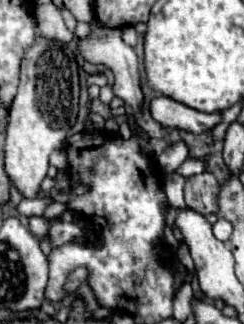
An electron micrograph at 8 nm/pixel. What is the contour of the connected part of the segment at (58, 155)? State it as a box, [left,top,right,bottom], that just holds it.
[48,149,68,178]

